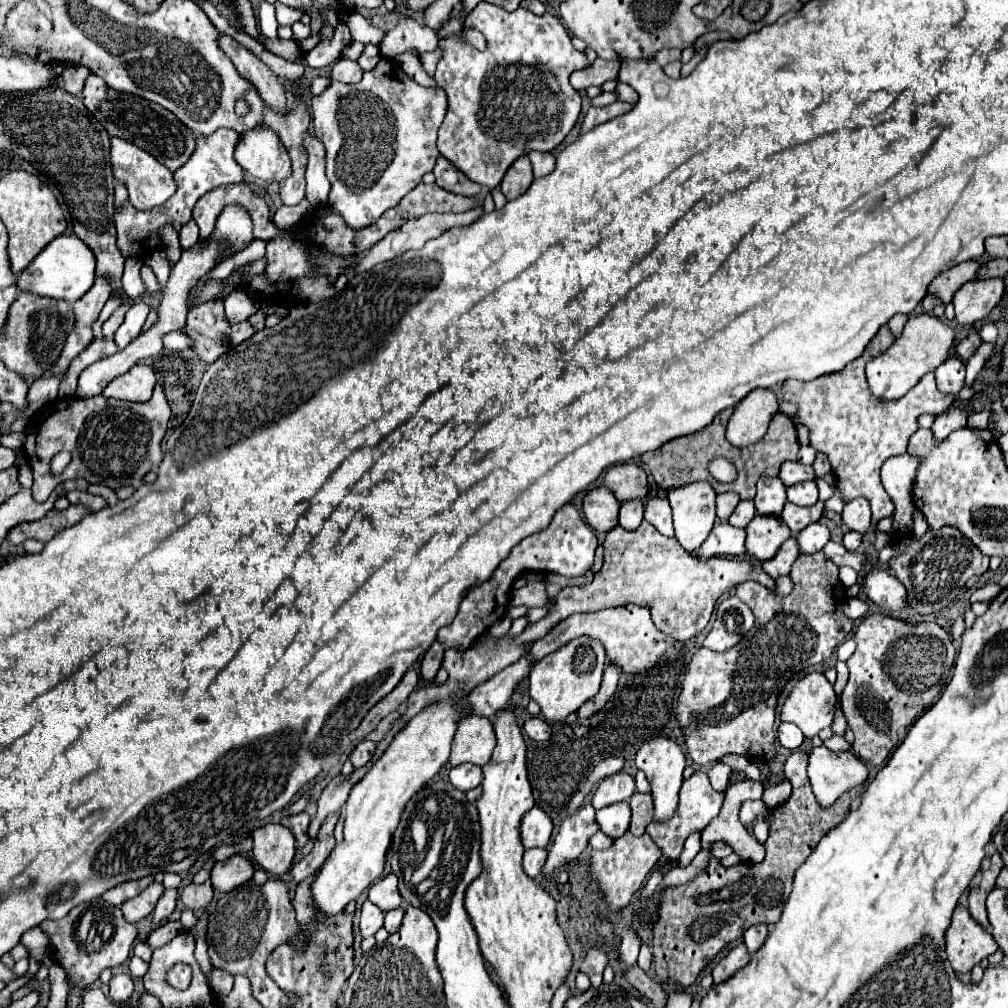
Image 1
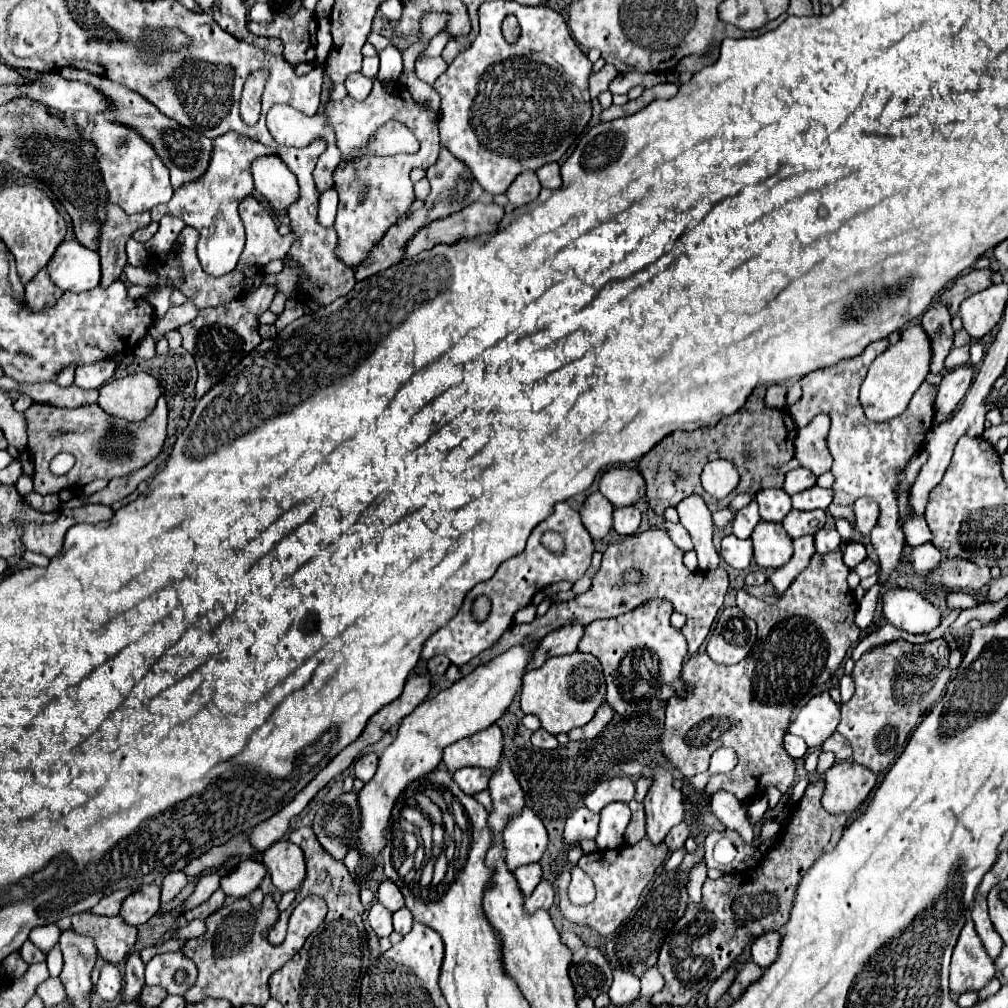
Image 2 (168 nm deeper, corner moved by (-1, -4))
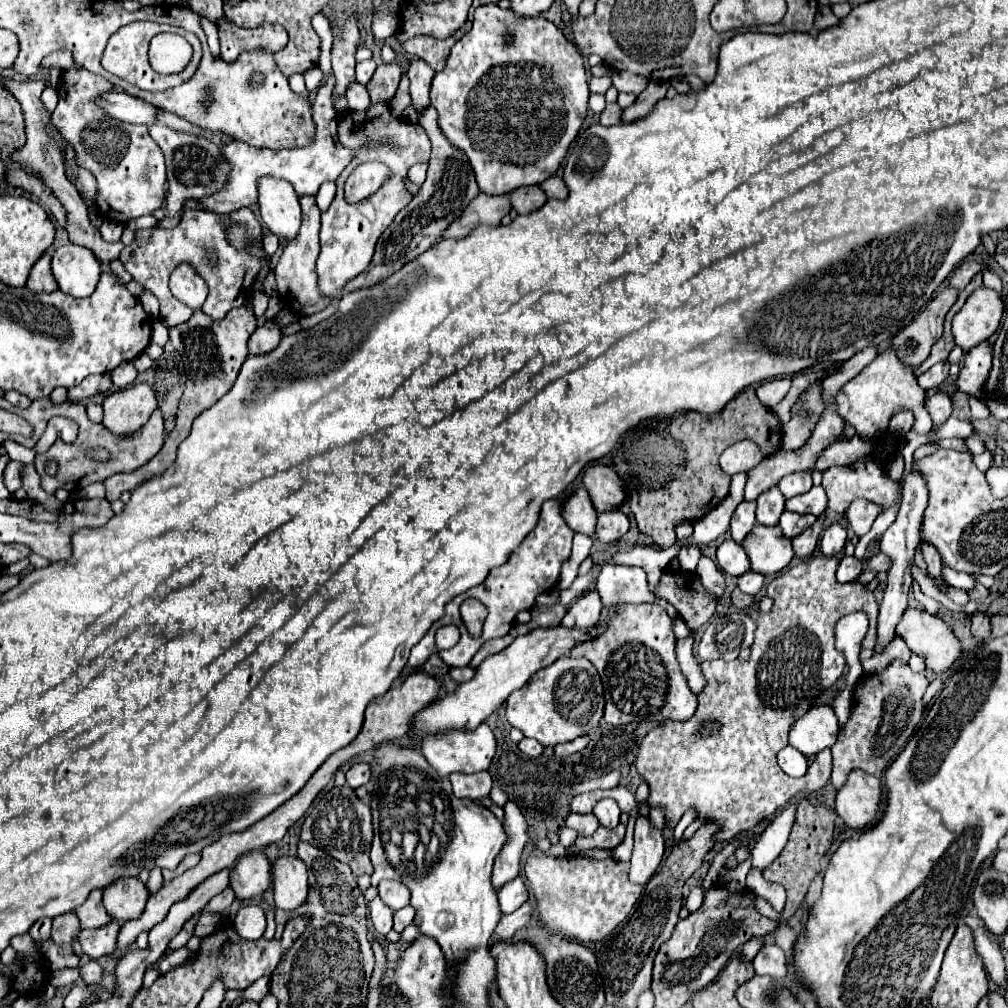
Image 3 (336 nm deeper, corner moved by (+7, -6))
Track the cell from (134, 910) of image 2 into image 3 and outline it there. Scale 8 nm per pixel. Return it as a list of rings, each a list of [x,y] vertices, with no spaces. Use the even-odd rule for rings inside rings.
[[[139,878],[115,880],[111,888],[103,890],[103,904],[111,918],[119,922],[127,922],[127,920],[133,920],[135,916],[141,916],[147,896],[149,896],[149,890]]]

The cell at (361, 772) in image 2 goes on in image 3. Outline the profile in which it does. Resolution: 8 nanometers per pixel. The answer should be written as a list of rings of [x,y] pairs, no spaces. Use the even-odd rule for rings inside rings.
[[[353,764],[349,770],[347,770],[347,784],[355,790],[363,784],[367,784],[371,778],[371,766],[369,764]]]

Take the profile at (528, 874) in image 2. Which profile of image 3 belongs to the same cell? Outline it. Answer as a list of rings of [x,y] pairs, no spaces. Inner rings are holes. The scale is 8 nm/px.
[[[517,876],[515,880],[511,880],[507,886],[503,886],[503,888],[499,890],[499,910],[501,910],[501,914],[511,914],[511,912],[515,912],[521,904],[527,902],[527,896],[529,896],[527,886],[525,886],[525,882]]]

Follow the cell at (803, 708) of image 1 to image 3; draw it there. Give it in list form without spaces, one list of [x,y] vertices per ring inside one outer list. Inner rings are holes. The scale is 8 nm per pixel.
[[[813,706],[807,716],[801,716],[793,726],[791,726],[791,732],[789,732],[789,744],[793,748],[797,748],[801,754],[805,756],[817,756],[821,750],[825,748],[831,748],[831,744],[835,744],[839,736],[839,724],[837,724],[837,716],[833,712],[831,706]]]

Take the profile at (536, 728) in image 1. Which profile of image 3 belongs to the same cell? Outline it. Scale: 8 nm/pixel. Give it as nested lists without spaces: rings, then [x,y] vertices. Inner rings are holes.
[[[523,738],[517,746],[519,746],[519,750],[521,750],[525,756],[529,756],[529,758],[537,758],[537,756],[543,752],[543,746],[541,746],[537,740],[533,740],[533,738]]]

